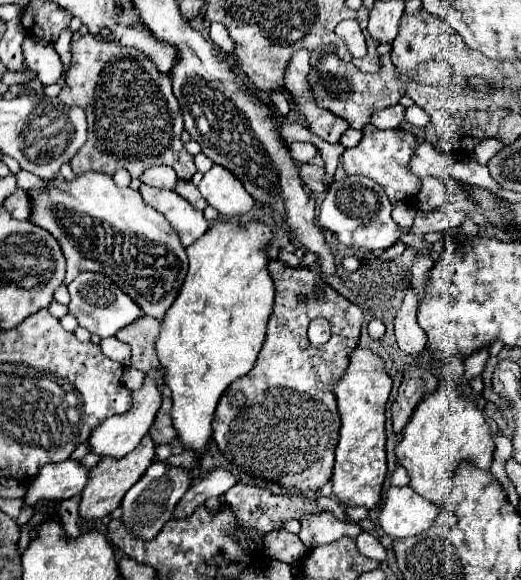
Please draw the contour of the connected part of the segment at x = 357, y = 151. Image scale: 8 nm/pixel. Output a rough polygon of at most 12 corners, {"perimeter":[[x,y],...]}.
{"perimeter":[[368,124],[344,150],[346,174],[362,174],[392,204],[414,202],[416,134]]}

